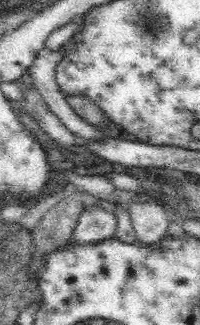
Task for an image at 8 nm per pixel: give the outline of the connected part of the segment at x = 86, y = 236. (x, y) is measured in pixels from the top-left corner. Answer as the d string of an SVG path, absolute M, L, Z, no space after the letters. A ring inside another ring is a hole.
M104 203L90 207L90 211L83 211L78 226L70 236L69 247L98 245L102 241L110 241L114 238L117 221L112 214L113 211L114 208Z

